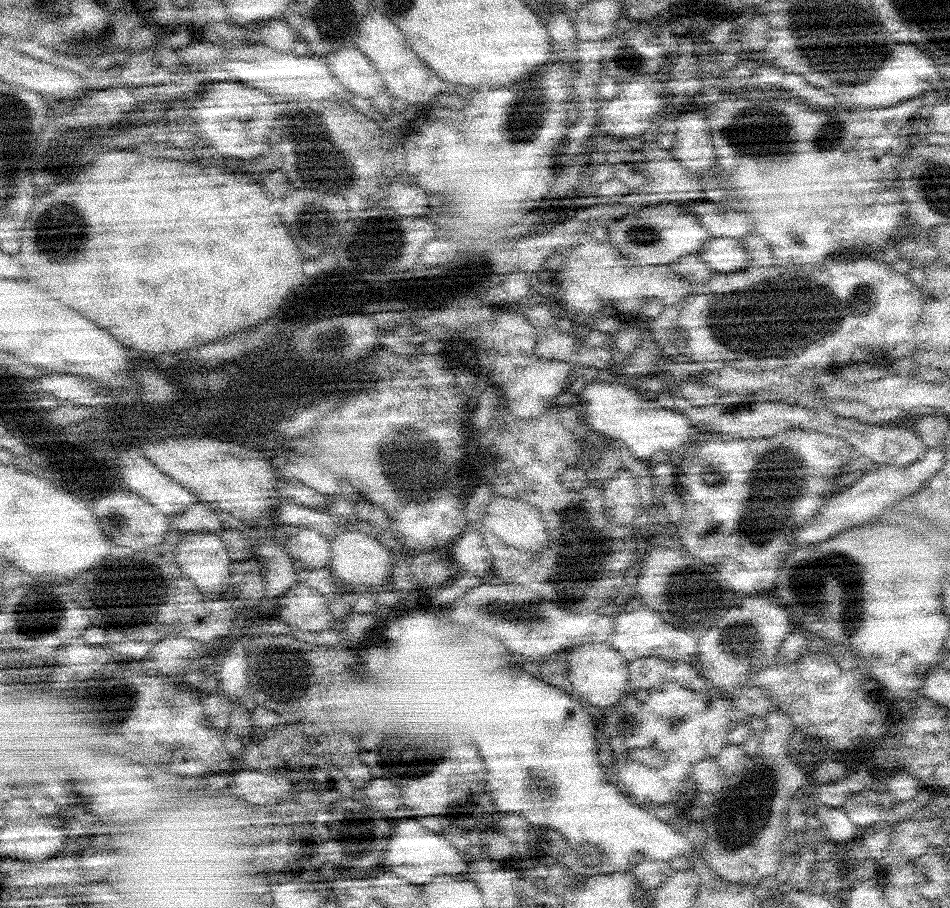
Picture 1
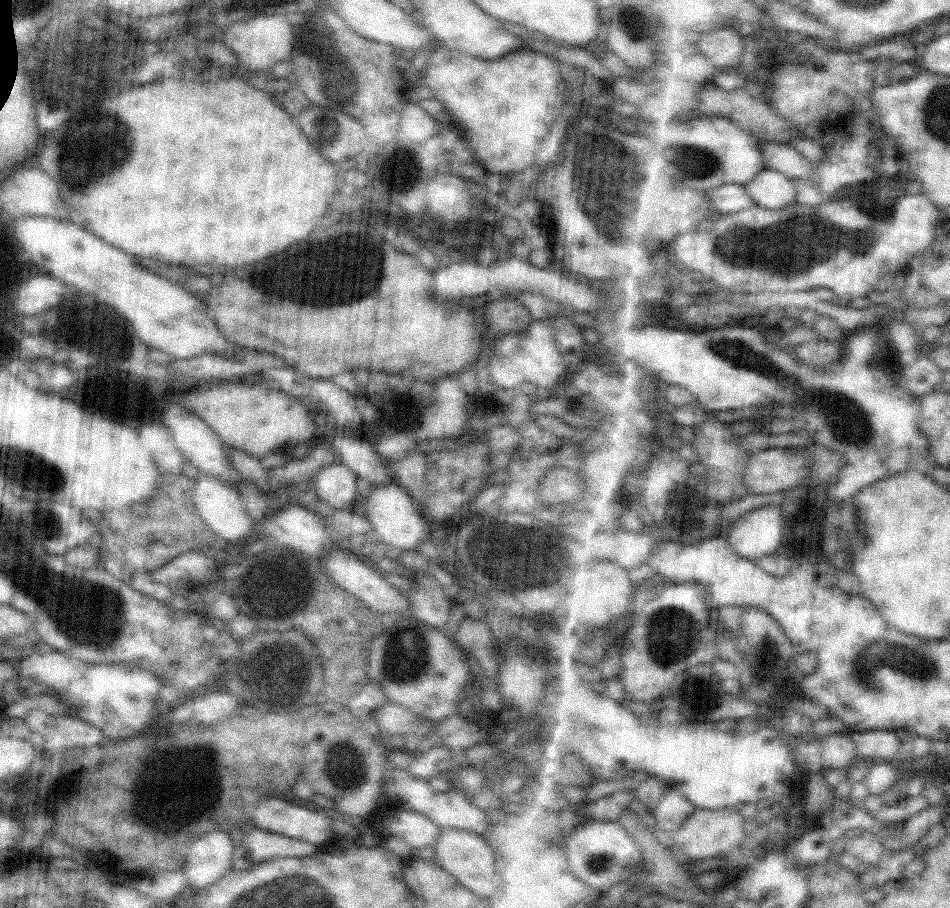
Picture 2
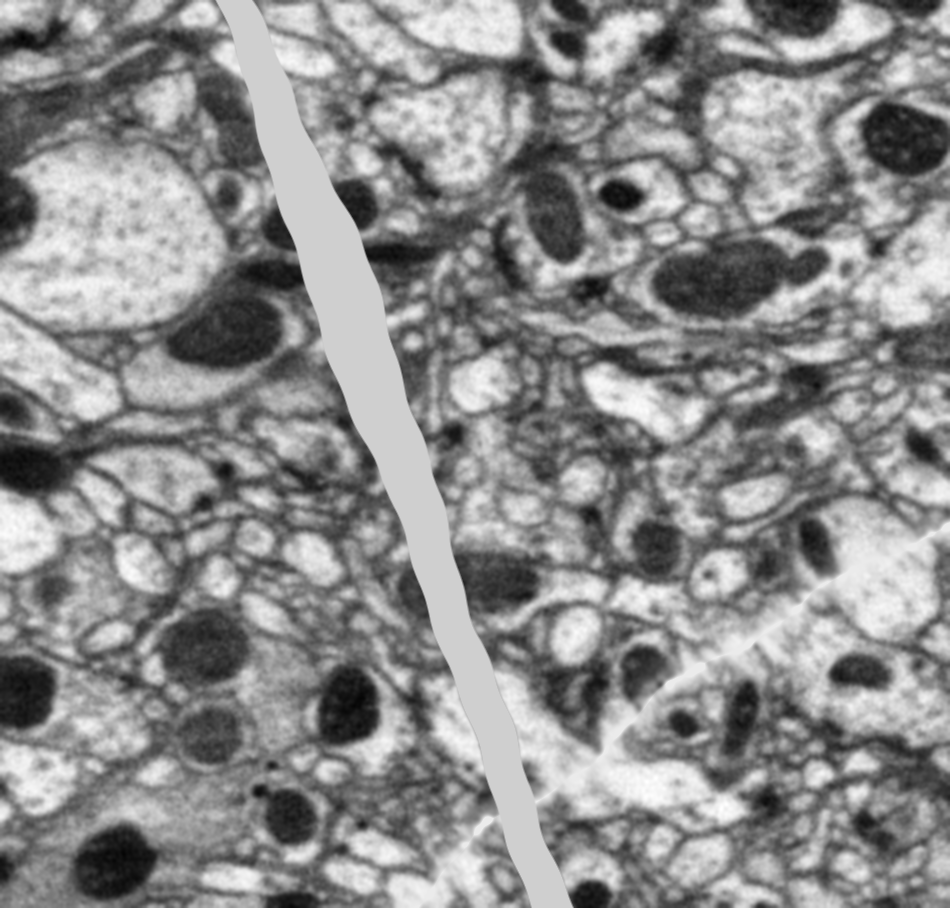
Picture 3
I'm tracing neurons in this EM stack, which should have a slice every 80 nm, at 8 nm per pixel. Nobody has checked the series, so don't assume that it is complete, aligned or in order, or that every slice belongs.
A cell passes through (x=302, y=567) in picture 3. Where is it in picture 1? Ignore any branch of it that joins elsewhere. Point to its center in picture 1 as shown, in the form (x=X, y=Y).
(x=357, y=559)

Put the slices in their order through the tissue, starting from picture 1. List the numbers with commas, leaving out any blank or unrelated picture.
1, 3, 2

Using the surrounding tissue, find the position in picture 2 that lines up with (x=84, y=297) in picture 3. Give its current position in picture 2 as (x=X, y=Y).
(x=177, y=230)

